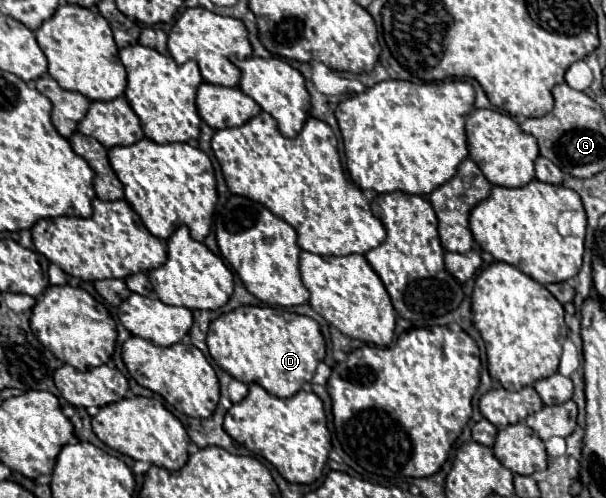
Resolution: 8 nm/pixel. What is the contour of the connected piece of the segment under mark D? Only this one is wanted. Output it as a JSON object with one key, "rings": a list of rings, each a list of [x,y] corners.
{"rings":[[[241,305],[229,313],[217,317],[207,331],[207,347],[213,361],[223,367],[231,377],[239,379],[241,383],[257,383],[267,389],[271,395],[277,397],[291,397],[295,395],[303,383],[311,381],[315,367],[325,357],[325,341],[319,329],[319,323],[307,315],[291,313],[283,307],[255,307],[255,305]]]}

